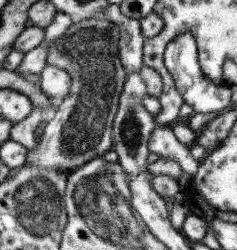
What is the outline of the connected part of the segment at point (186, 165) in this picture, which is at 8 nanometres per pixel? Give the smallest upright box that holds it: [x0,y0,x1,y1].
[148,127,201,174]

